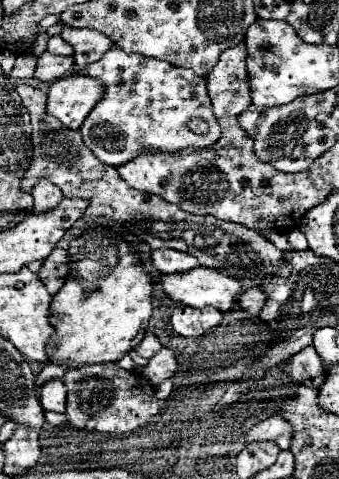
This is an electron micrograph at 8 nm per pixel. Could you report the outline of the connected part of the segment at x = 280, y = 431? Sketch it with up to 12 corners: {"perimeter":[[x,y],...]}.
{"perimeter":[[281,416],[255,424],[245,442],[269,440],[287,450],[291,424]]}

